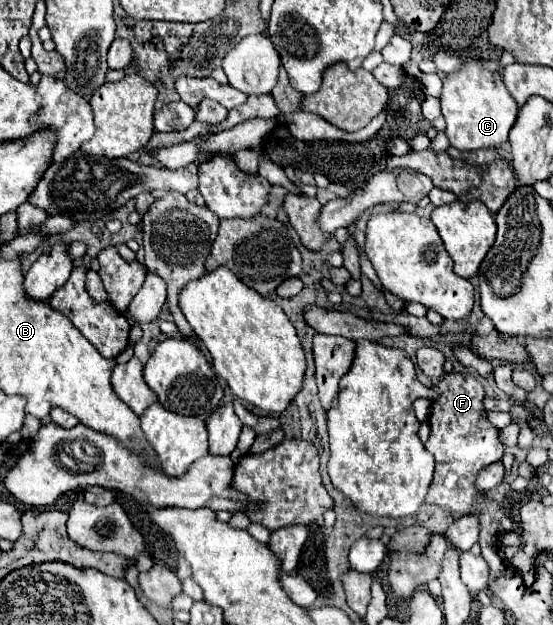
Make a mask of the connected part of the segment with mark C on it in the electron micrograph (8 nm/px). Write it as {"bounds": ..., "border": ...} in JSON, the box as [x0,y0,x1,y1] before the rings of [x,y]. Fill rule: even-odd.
{"bounds":[439,57,519,151],"border":[[[477,57],[465,59],[455,73],[449,73],[443,79],[443,89],[439,99],[441,99],[443,117],[447,121],[445,133],[451,145],[461,151],[473,151],[481,147],[499,149],[507,141],[519,111],[515,99],[511,97],[511,93],[503,83],[501,73],[491,73],[479,63]]]}

